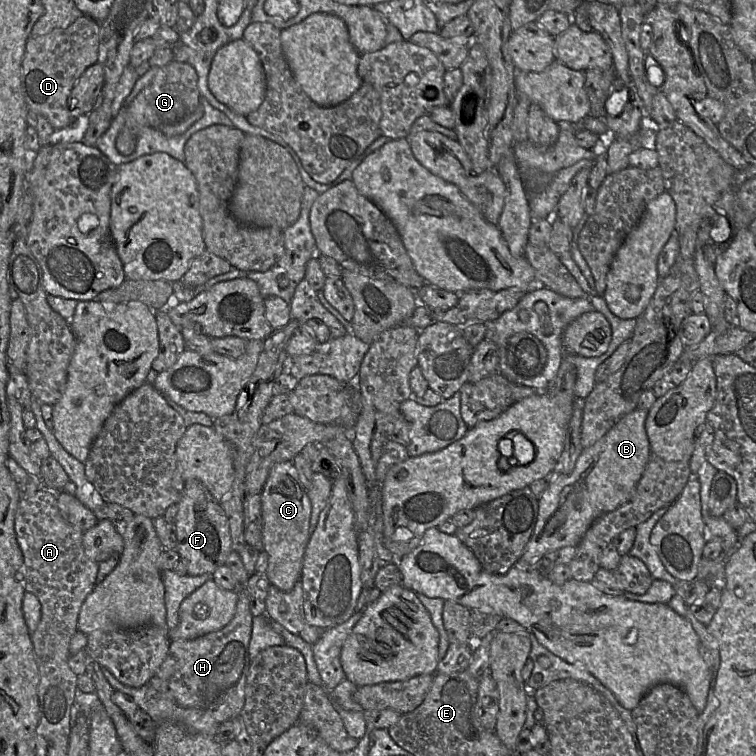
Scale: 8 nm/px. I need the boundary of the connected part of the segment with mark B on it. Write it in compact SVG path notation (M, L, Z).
M638 408L627 414L598 442L583 449L570 474L557 474L538 499L537 522L519 566L530 566L545 554L562 547L577 547L596 519L631 499L651 455L645 428L647 416L648 411Z

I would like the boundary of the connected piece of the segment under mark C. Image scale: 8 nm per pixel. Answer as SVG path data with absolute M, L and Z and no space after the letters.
M291 461L272 466L260 497L263 549L268 553L268 566L265 572L271 585L288 592L301 580L304 553L311 536L312 511L307 490L300 482L298 472Z

